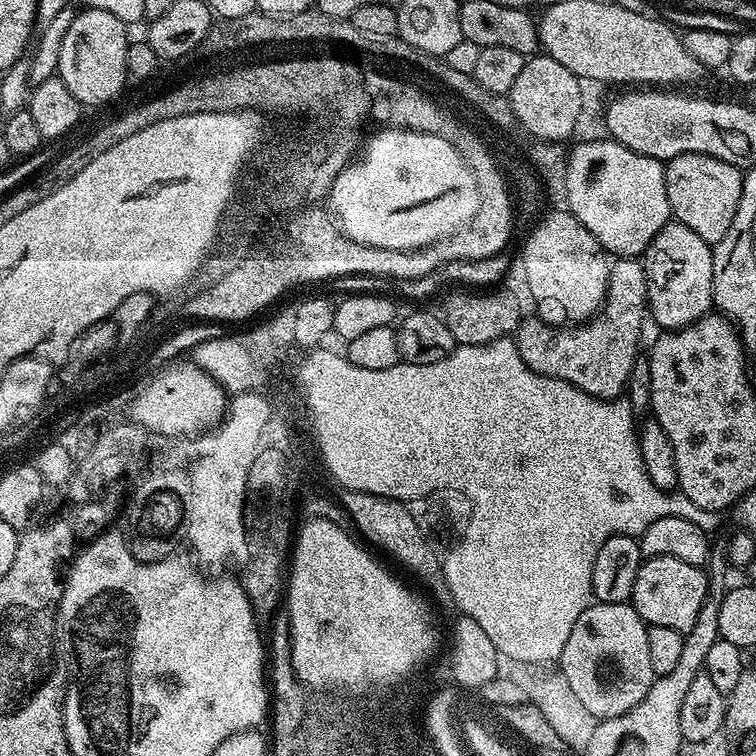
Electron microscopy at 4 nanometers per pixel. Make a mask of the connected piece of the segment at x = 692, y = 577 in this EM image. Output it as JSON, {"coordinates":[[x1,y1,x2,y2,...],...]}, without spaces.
{"coordinates":[[649,556,641,563,638,578,634,578,631,605,636,613,644,619,649,626,670,626,674,630,688,633,694,622,698,619,698,612,702,608,703,599,706,598,708,588,708,573,699,564,687,564,678,558,669,556]]}

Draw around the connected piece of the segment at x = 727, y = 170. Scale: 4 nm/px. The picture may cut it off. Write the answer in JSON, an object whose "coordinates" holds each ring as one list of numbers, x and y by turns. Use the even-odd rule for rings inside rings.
{"coordinates":[[682,154,665,163,664,177,668,210,675,223,690,226,690,230,694,230,698,238,711,245,723,238,734,219,734,212,741,197,741,169,735,168,730,162,722,162,706,154]]}

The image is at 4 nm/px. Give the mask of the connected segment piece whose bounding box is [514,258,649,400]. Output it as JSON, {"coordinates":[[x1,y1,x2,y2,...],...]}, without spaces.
{"coordinates":[[620,258,615,261,608,269,608,293,604,299,604,306,587,322,580,322,575,325,576,329,572,328,551,328,548,324,543,324,540,320,525,319,520,327,514,333,514,339,518,346,518,354,522,354,522,362,526,362,526,366,530,366,530,370,534,370,543,376,550,378,558,378,567,384,573,384,578,390,582,390,586,394,596,396,600,400,615,400,627,389,628,379,632,373,634,366,634,358,641,351,640,348,640,331,644,328,644,320,646,324,646,313,649,311,648,306,648,291,646,290,646,274,644,273,644,265,639,259,636,258]]}

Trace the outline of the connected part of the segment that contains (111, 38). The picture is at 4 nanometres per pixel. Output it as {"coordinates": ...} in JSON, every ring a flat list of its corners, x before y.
{"coordinates":[[85,7,84,12,77,11,70,23,70,28,66,36,62,39,63,51,58,54,58,64,56,71,61,82,74,94,74,98,82,106,88,104,108,104,124,88,124,83,129,83,130,77,126,70,126,50,130,43,128,37,129,29,114,14,106,10]]}

